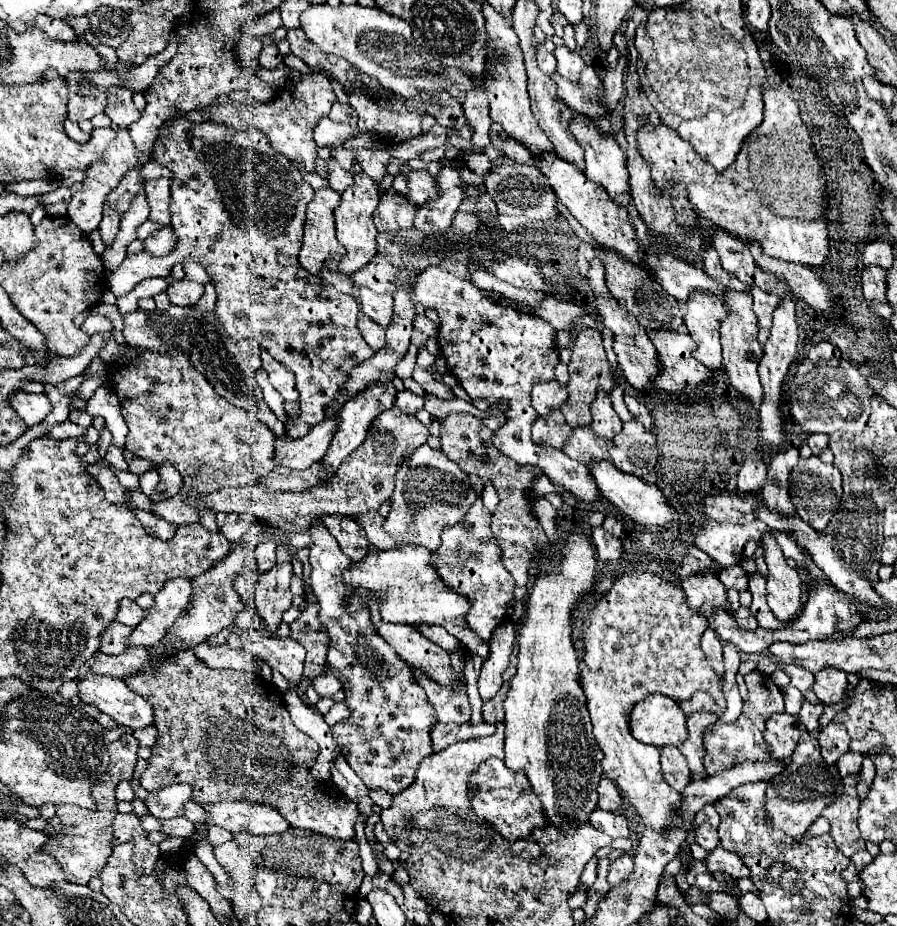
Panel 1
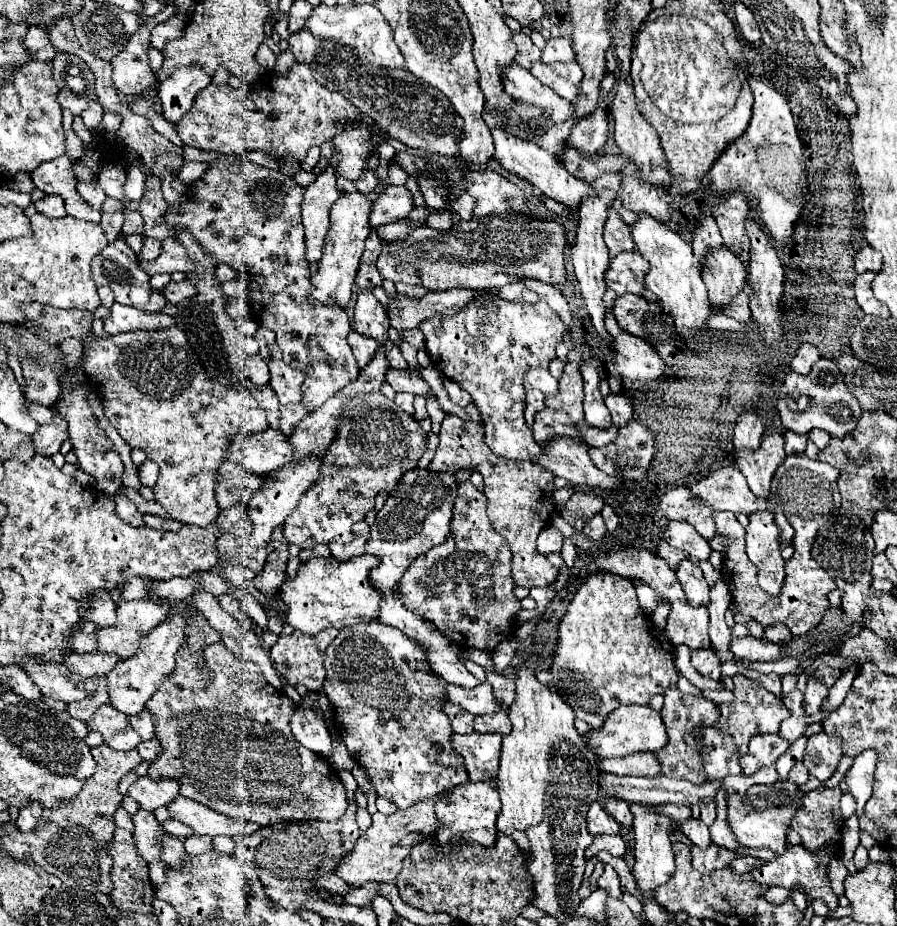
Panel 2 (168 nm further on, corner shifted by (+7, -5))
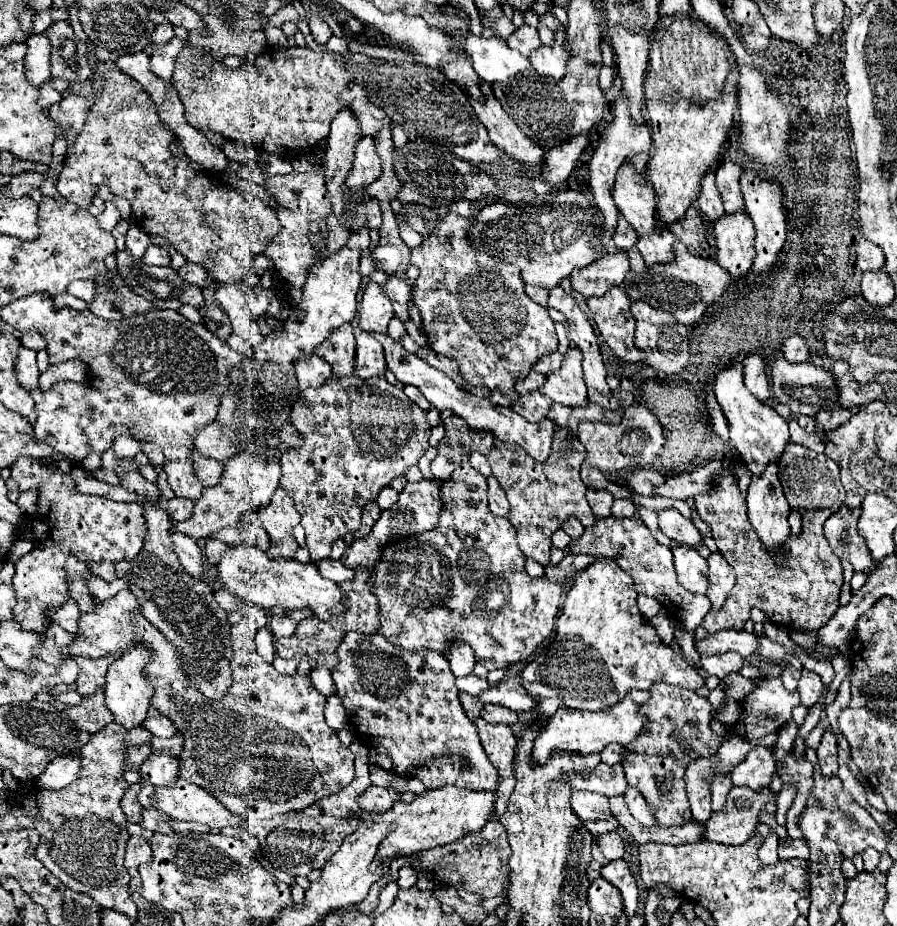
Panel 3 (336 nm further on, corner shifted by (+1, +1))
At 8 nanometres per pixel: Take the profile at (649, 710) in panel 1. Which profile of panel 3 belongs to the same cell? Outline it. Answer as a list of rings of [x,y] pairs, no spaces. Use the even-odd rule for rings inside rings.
[[[625,697],[625,701],[619,701],[617,705],[613,705],[607,711],[557,711],[553,717],[549,717],[549,721],[543,725],[539,737],[535,739],[535,747],[533,747],[533,763],[543,765],[549,759],[551,751],[571,751],[571,753],[601,753],[601,749],[605,749],[605,745],[609,743],[619,743],[619,745],[629,745],[633,743],[641,731],[645,729],[647,717],[639,715],[639,705],[631,699]]]

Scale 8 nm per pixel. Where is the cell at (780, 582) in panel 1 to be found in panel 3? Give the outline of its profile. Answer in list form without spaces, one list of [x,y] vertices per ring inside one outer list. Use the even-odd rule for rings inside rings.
[[[777,463],[767,465],[767,469],[763,471],[761,477],[751,475],[751,485],[749,485],[749,491],[747,491],[747,515],[749,515],[749,521],[751,521],[757,537],[761,539],[769,557],[777,565],[783,565],[783,561],[787,557],[785,545],[791,537],[791,529],[789,529],[789,523],[787,523],[789,513],[791,513],[791,507],[787,505],[787,499],[783,497],[783,491],[781,491],[781,485],[779,485]]]

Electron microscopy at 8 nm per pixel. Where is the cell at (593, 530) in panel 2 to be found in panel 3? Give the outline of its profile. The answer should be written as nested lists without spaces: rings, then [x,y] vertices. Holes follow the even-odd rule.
[[[587,491],[587,501],[593,509],[593,515],[597,519],[603,519],[603,517],[611,517],[611,505],[613,505],[613,497],[607,495],[607,493],[591,493]]]

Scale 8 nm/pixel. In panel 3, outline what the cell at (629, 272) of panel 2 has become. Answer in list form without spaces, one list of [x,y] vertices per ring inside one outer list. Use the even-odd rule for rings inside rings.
[[[623,249],[607,253],[581,271],[571,273],[571,285],[585,297],[603,297],[611,287],[621,287],[629,273],[629,257]]]

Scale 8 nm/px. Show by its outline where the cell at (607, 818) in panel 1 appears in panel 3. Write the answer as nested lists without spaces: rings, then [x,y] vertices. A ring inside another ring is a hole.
[[[573,791],[571,807],[583,821],[605,821],[613,817],[609,809],[609,799],[591,791]]]

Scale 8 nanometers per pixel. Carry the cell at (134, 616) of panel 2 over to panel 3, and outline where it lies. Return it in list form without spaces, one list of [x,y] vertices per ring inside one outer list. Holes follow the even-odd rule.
[[[119,591],[113,599],[99,601],[99,609],[95,613],[83,613],[79,617],[79,635],[75,635],[73,645],[65,647],[63,653],[81,655],[89,659],[99,659],[115,653],[127,651],[135,643],[135,623],[131,621],[131,613],[139,611],[141,605],[131,591]]]

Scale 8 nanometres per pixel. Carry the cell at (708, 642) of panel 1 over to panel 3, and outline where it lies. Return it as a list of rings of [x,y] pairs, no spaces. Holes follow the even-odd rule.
[[[715,653],[715,655],[701,655],[701,667],[719,679],[723,679],[727,673],[739,671],[743,667],[743,657],[739,653]]]

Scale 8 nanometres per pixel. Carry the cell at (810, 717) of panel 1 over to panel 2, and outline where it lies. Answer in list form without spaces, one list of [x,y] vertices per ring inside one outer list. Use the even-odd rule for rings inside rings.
[[[793,689],[791,693],[783,695],[783,703],[785,703],[785,707],[793,715],[797,715],[797,717],[803,717],[805,715],[805,709],[803,709],[803,693],[799,689]]]

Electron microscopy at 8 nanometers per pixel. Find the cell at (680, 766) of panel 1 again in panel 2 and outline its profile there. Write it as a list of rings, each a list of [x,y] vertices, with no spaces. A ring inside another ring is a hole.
[[[633,753],[629,757],[607,757],[599,765],[605,773],[635,775],[635,777],[661,777],[659,759],[655,753]]]

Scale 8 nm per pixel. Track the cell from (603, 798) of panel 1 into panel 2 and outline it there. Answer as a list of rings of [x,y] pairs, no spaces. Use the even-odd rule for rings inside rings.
[[[611,797],[605,801],[605,811],[621,825],[633,825],[633,815],[629,811],[629,805],[623,801],[623,799],[617,799],[617,797]]]

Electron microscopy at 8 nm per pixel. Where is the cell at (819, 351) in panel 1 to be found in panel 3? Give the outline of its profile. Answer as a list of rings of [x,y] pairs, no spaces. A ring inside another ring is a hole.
[[[789,337],[785,343],[783,343],[783,355],[787,361],[791,363],[803,363],[803,361],[809,361],[811,359],[811,351],[809,351],[809,345],[803,337]]]

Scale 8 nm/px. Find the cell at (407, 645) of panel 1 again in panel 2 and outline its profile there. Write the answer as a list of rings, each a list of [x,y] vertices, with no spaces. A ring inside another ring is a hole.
[[[447,681],[441,683],[447,689],[449,701],[453,705],[461,705],[465,707],[469,713],[473,715],[483,715],[483,713],[497,713],[497,711],[505,711],[499,701],[493,695],[493,687],[485,681],[481,685],[477,685],[475,689],[465,689],[465,687],[457,687],[457,685],[449,685]]]

